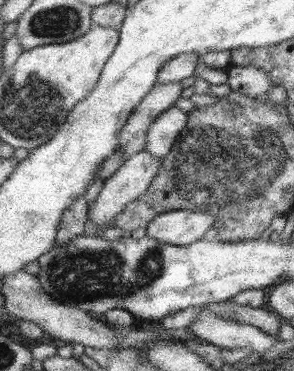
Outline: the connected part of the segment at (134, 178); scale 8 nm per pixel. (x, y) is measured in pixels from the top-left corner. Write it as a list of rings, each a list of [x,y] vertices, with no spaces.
[[[147,150],[129,158],[112,177],[106,180],[102,192],[94,201],[91,209],[91,220],[94,224],[99,228],[100,226],[110,227],[110,224],[117,222],[118,216],[124,212],[126,206],[138,201],[150,190],[150,186],[158,176],[158,170],[160,171],[160,166],[163,164],[164,162],[156,159]]]

